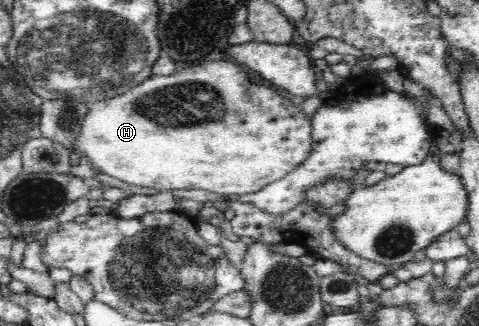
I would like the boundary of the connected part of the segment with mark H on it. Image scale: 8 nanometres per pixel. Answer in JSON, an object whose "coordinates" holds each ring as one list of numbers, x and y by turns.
{"coordinates":[[223,59,210,61,193,60,186,63,178,63,169,74,155,75,151,73,151,75,137,82,125,93,94,102,81,122,77,137,73,137,73,141,69,144,68,148,70,149,71,158,74,160,74,163,79,159,85,159,91,167,94,167,100,173,105,173,105,175,109,175,113,179,119,179,119,181,123,181,127,185,151,187,159,191,206,189,226,196,233,195,233,193,241,196,259,191,270,181,275,181,277,178,283,177,287,172,290,172,302,160,302,157,309,153,311,121,302,117,300,106,293,105,288,98,283,98,283,95,279,95,271,87,266,87,265,82,255,83,249,77,249,72,245,73,243,69,245,67,241,67,241,64]]}

